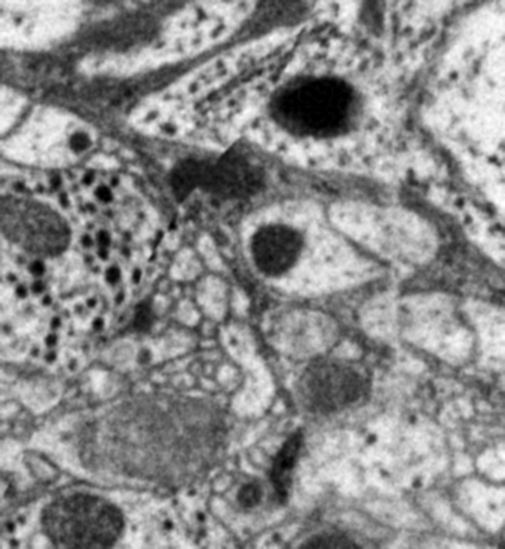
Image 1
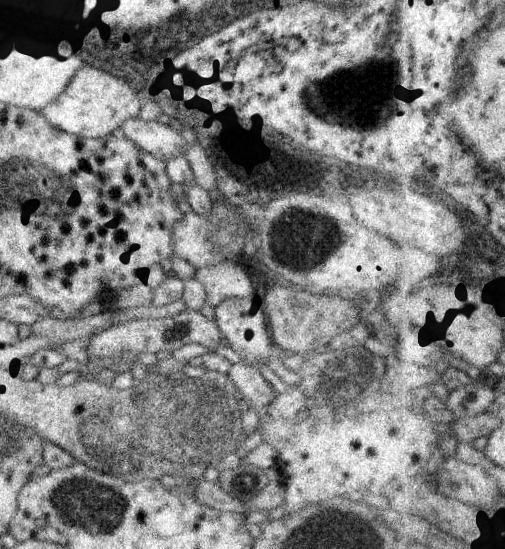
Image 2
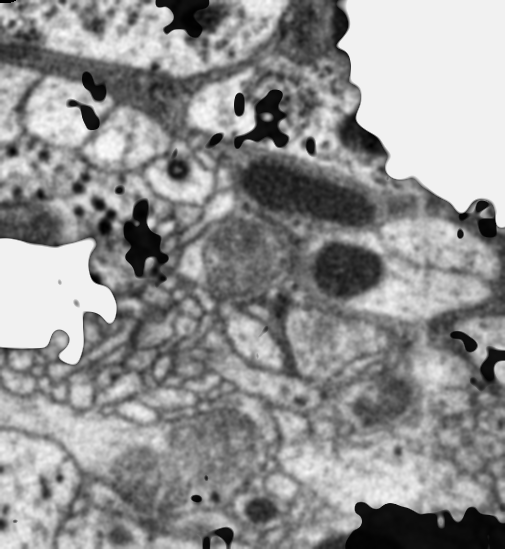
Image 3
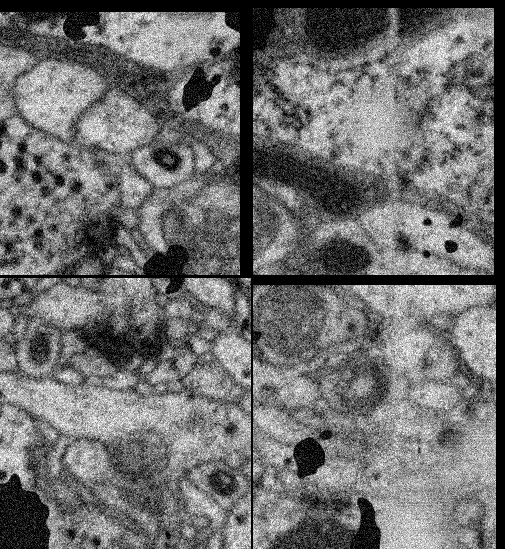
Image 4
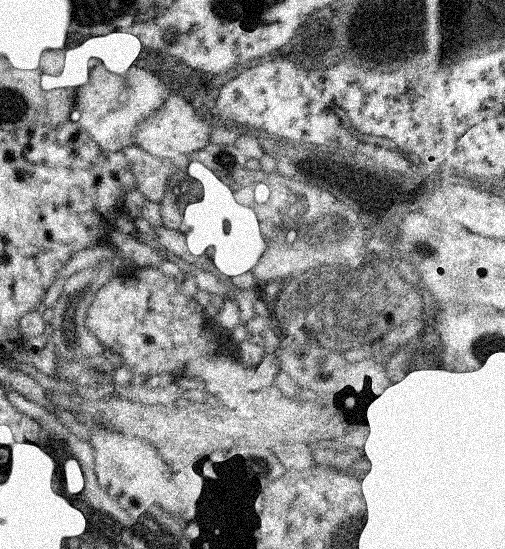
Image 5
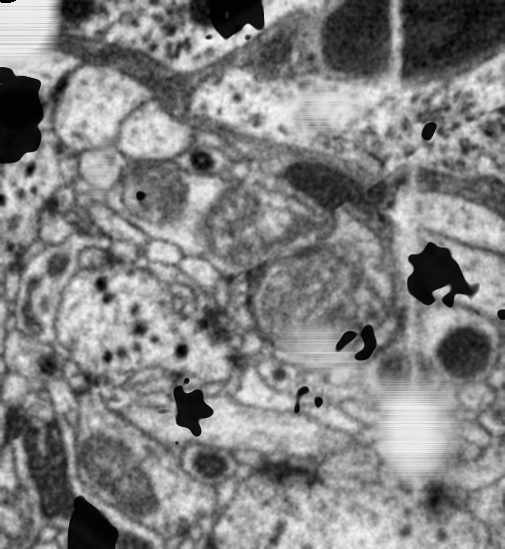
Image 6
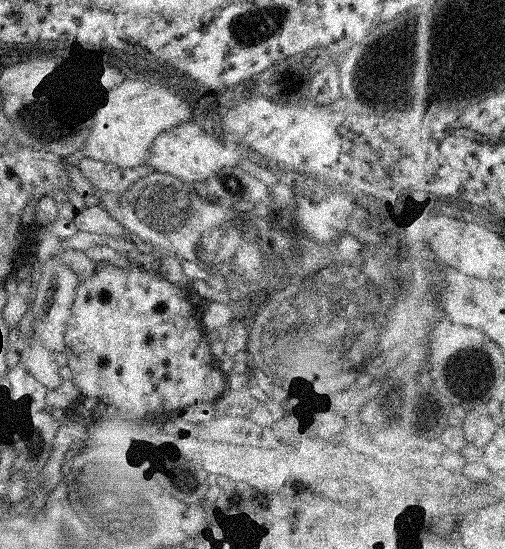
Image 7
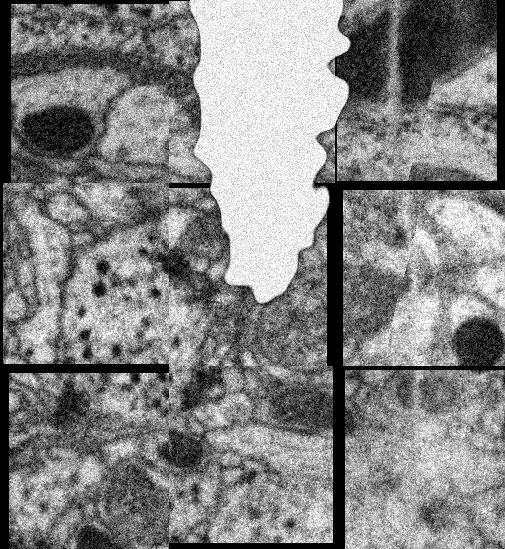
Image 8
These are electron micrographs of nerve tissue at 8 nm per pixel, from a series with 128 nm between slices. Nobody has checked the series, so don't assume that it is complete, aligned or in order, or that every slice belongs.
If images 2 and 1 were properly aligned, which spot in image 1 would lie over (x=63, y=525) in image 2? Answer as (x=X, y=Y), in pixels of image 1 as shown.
(x=59, y=543)

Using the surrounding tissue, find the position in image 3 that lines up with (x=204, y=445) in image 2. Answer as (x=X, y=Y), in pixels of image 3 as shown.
(x=228, y=473)

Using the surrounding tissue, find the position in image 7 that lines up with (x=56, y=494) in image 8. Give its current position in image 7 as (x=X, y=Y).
(x=41, y=489)

